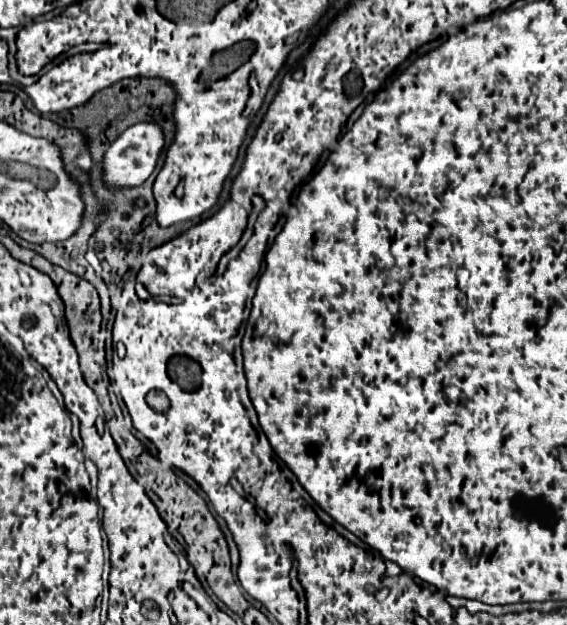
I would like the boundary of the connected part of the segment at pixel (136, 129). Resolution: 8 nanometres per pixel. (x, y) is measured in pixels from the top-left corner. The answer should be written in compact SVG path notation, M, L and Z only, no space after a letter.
M137 123L129 127L125 133L121 133L115 143L107 149L103 159L103 171L105 171L105 183L111 187L137 187L141 185L155 169L157 159L163 151L165 137L163 129L157 123Z

